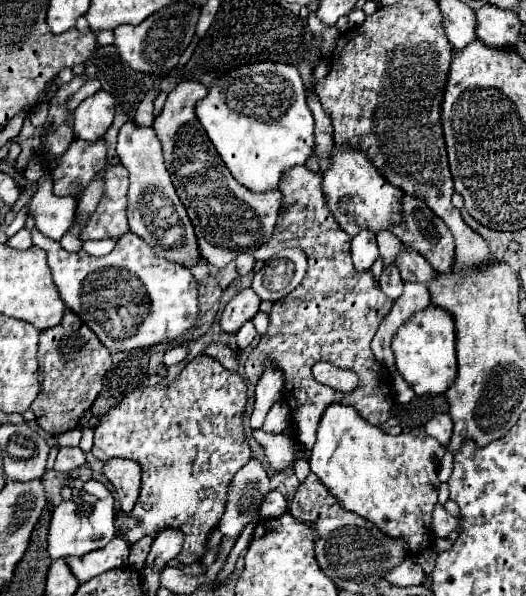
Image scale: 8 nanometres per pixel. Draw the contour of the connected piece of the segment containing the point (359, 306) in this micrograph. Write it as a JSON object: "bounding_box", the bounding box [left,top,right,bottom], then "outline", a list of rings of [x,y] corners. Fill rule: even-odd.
{"bounding_box":[245,166,395,450],"outline":[[[293,166],[281,176],[279,190],[283,194],[283,200],[281,200],[279,220],[275,224],[275,230],[273,230],[271,238],[253,254],[253,258],[263,262],[263,260],[269,260],[271,256],[275,256],[283,248],[297,246],[307,254],[309,266],[307,266],[307,274],[303,278],[303,282],[287,298],[273,304],[273,308],[269,312],[269,328],[267,328],[265,336],[261,338],[259,346],[249,354],[249,358],[245,362],[245,376],[251,384],[257,384],[261,374],[265,372],[265,360],[271,360],[273,366],[283,372],[283,382],[285,382],[283,398],[287,400],[287,404],[291,408],[293,434],[307,450],[313,448],[319,420],[321,420],[325,408],[331,406],[331,404],[353,406],[359,412],[359,416],[363,420],[367,420],[371,426],[381,426],[383,422],[393,418],[393,408],[395,408],[395,400],[391,396],[389,374],[387,374],[383,364],[377,364],[377,360],[371,352],[371,340],[377,334],[377,328],[383,322],[383,318],[389,314],[391,302],[379,290],[371,272],[357,272],[353,268],[351,236],[347,232],[343,232],[339,228],[337,220],[333,218],[333,214],[331,214],[331,210],[325,202],[325,194],[321,192],[321,182],[323,182],[323,174],[321,172],[311,172],[305,166]],[[319,360],[327,360],[337,368],[353,370],[359,376],[357,388],[351,394],[341,394],[341,392],[335,392],[329,386],[319,384],[311,374],[313,364],[319,362]]]}

